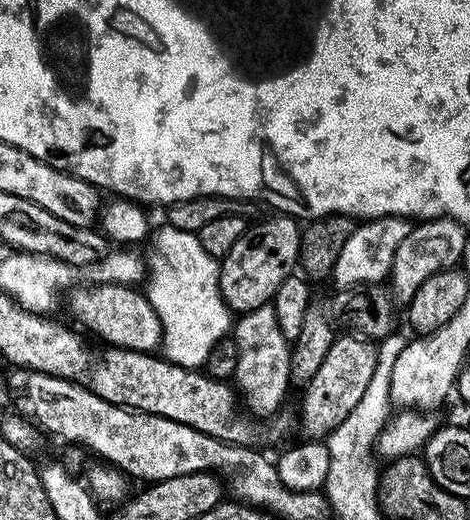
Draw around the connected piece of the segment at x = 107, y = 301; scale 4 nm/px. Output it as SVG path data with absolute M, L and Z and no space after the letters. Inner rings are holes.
M89 283L82 293L77 293L69 301L69 309L73 317L81 325L86 325L97 337L102 337L106 346L114 349L130 349L139 353L153 353L161 343L161 320L151 307L148 296L140 293L140 288L129 285L103 285Z

